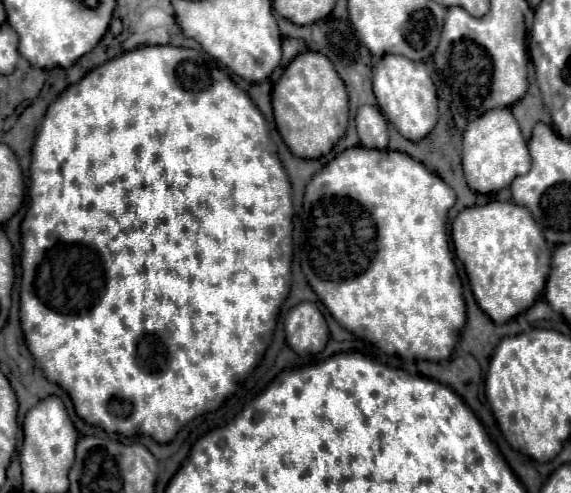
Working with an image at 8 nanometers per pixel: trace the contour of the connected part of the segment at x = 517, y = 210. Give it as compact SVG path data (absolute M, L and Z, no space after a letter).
M493 200L485 206L465 208L463 212L459 212L459 216L453 222L453 244L457 258L465 264L477 304L483 308L483 312L491 316L495 324L505 324L507 320L525 312L543 294L549 274L551 250L545 242L545 236L541 234L541 228L537 226L537 222L533 220L533 216L525 206Z

